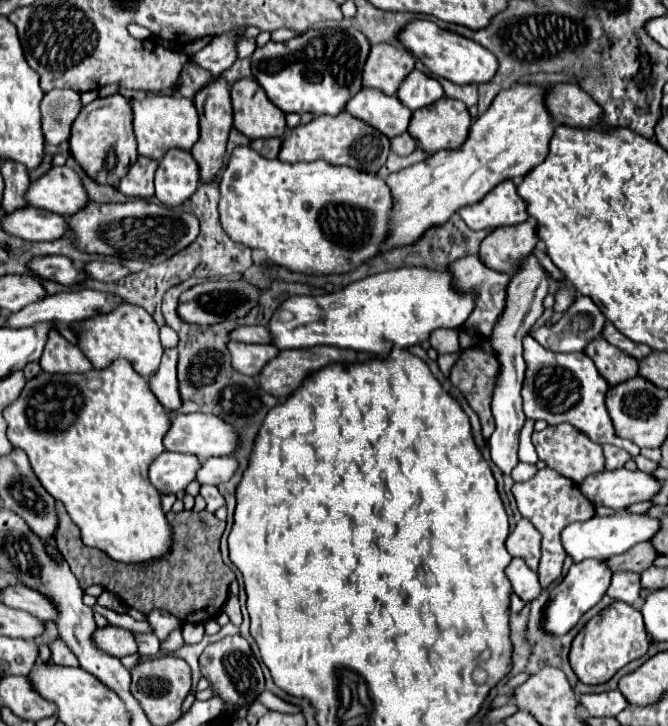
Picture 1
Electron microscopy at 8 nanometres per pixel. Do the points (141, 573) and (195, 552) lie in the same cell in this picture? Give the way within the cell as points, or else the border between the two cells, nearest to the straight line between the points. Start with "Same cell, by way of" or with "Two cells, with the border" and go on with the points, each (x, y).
Same cell, by way of (171, 577)

